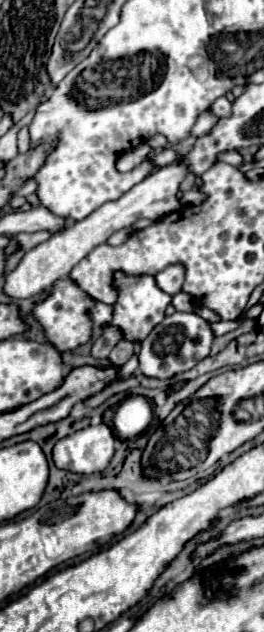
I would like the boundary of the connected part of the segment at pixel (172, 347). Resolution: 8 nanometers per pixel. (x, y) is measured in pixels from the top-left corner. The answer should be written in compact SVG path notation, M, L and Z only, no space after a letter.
M174 313L170 317L164 317L162 323L158 323L150 335L142 341L140 349L140 371L146 377L154 379L170 379L176 373L192 369L198 361L210 355L212 345L212 331L208 327L208 321L204 321L196 313Z

